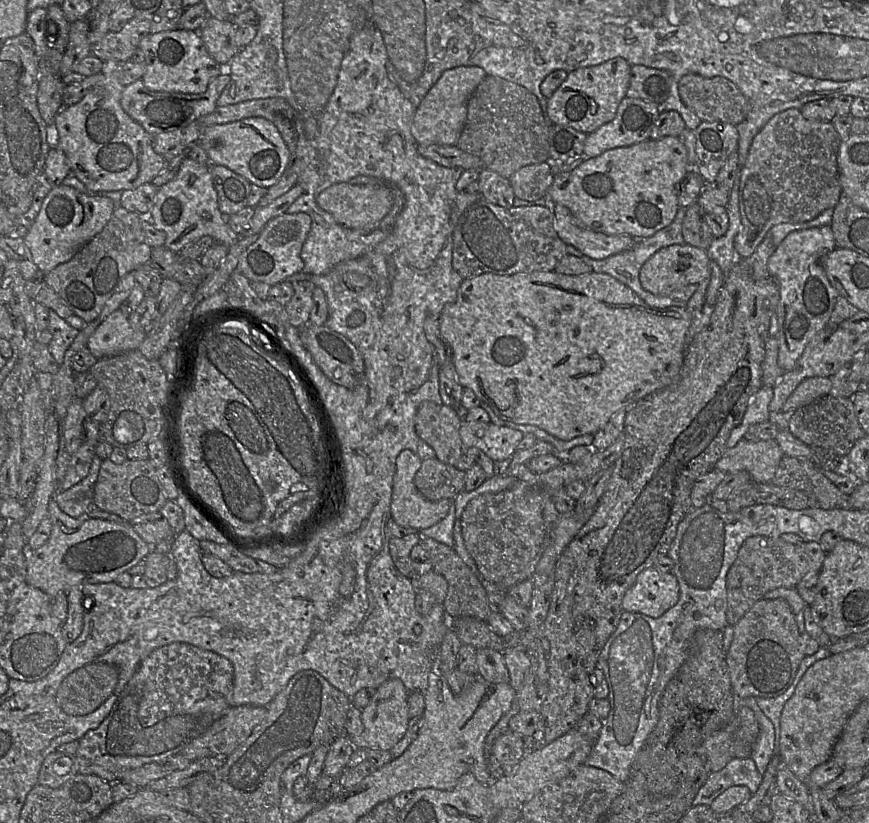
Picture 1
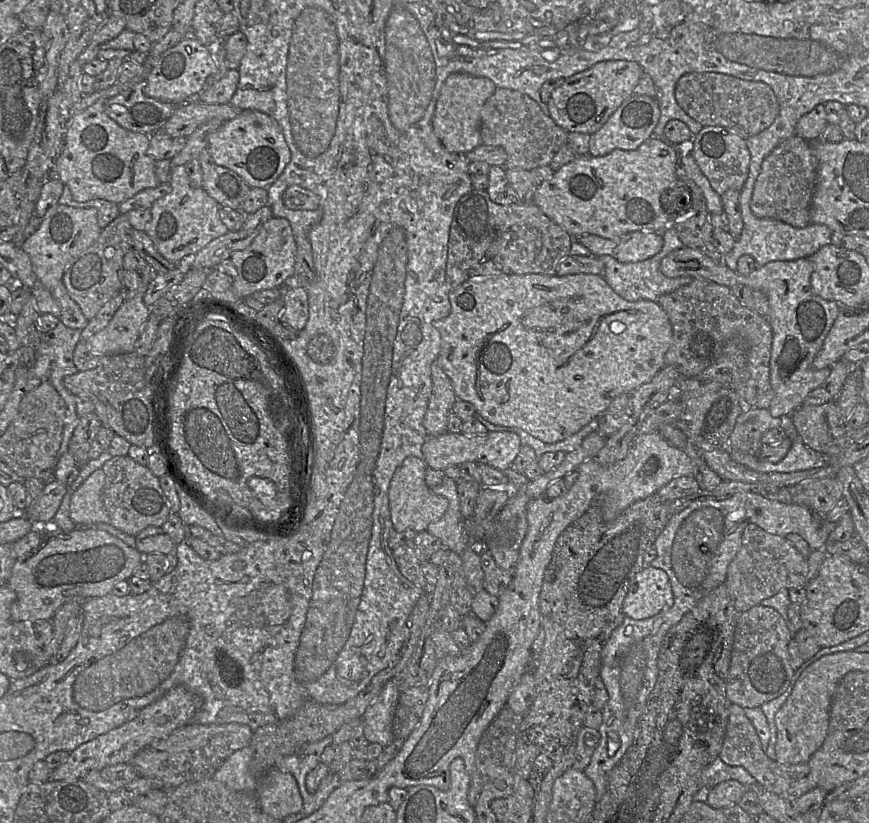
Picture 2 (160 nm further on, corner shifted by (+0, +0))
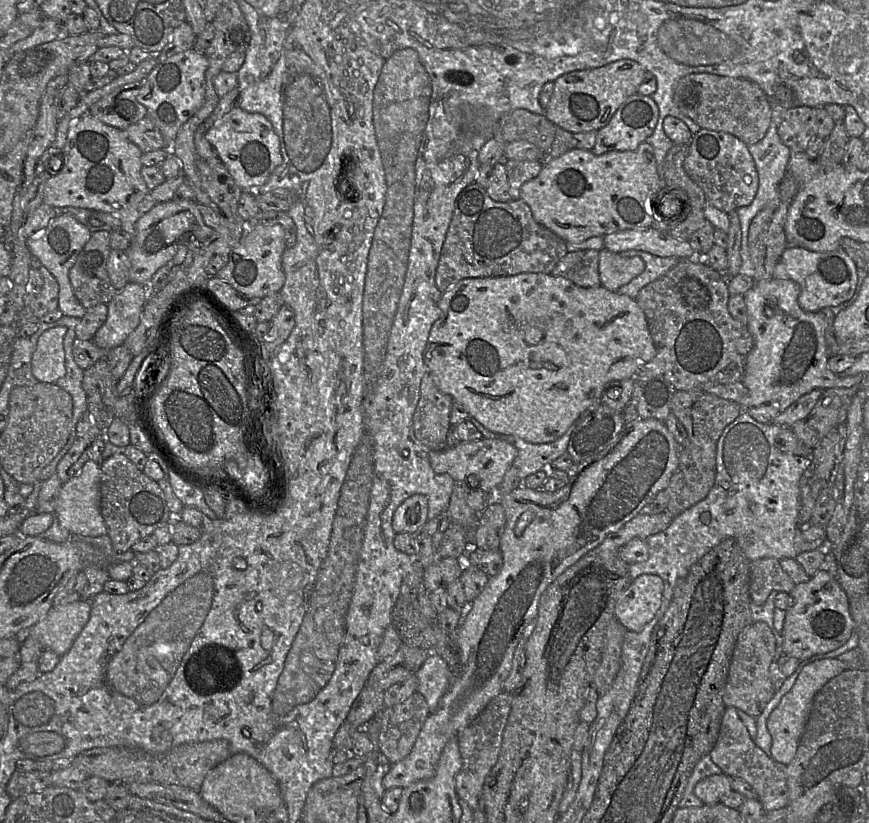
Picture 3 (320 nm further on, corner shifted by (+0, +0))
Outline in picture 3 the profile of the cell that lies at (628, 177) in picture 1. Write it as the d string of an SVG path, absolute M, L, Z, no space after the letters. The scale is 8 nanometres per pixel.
M641 143L629 151L610 151L595 155L591 150L572 149L557 158L544 161L542 170L535 178L521 187L520 199L531 209L534 219L548 228L566 243L580 243L591 237L636 229L652 228L655 201L664 187L657 170L653 147Z

